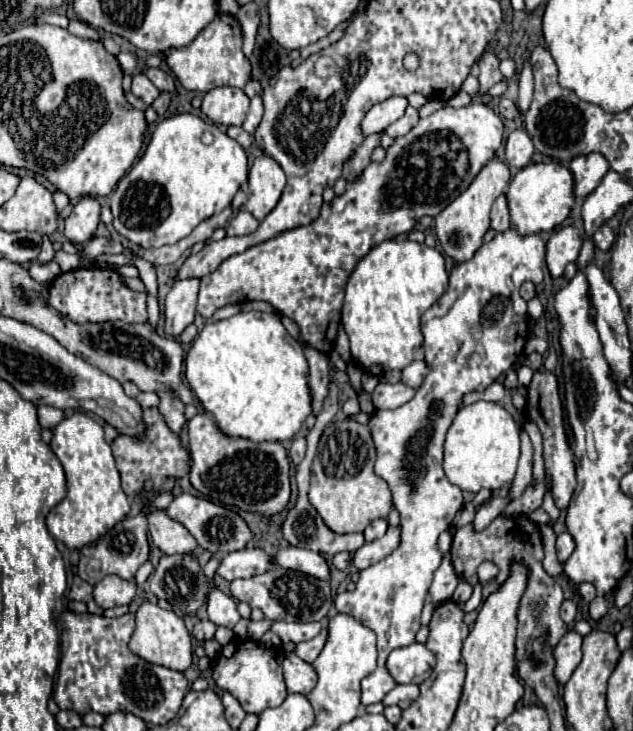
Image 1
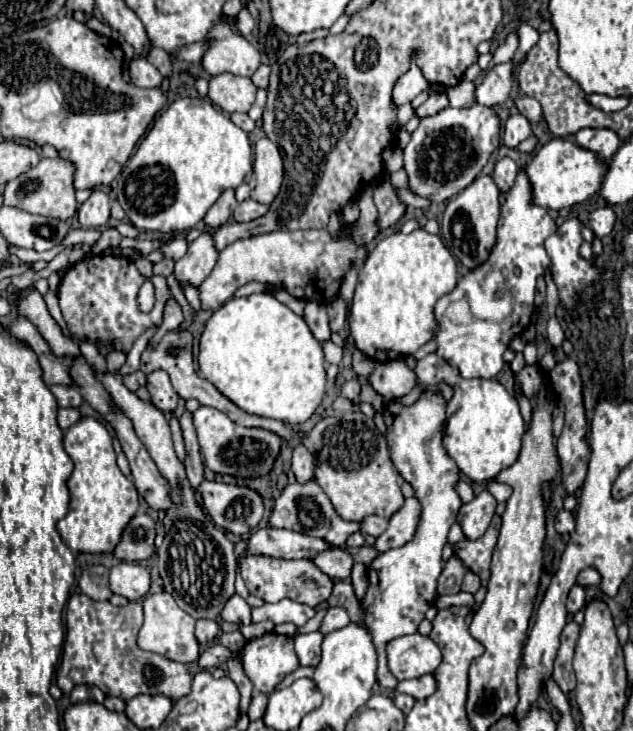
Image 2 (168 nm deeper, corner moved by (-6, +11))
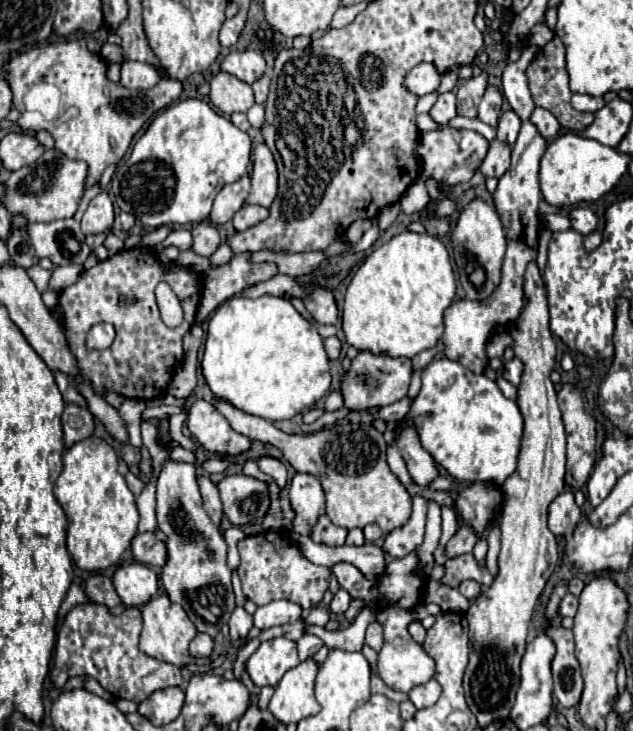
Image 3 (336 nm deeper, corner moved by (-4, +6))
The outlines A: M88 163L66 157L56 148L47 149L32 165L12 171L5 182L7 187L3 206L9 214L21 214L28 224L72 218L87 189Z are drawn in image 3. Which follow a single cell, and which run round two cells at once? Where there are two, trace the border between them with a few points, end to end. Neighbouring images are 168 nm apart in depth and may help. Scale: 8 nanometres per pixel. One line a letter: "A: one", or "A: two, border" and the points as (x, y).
A: one

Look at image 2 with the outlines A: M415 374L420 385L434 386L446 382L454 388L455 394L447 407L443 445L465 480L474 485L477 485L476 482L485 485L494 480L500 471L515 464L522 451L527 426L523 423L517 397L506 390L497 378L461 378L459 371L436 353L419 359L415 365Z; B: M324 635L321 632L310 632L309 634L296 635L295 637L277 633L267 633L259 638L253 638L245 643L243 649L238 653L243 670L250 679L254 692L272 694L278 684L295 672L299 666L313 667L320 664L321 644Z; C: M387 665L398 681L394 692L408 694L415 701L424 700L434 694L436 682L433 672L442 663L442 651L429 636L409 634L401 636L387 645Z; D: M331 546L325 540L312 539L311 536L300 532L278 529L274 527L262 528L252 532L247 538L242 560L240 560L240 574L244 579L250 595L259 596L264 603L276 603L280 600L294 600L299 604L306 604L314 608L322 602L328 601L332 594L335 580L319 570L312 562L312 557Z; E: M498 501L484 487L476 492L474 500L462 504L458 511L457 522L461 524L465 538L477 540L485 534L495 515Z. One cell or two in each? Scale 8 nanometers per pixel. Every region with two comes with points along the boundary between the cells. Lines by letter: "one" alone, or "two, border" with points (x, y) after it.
A: one
B: two, border (293, 637), (295, 656), (300, 665)
C: two, border (432, 674), (426, 673), (418, 677), (401, 679), (399, 681)
D: two, border (243, 557), (259, 554), (272, 558), (311, 559)
E: one

